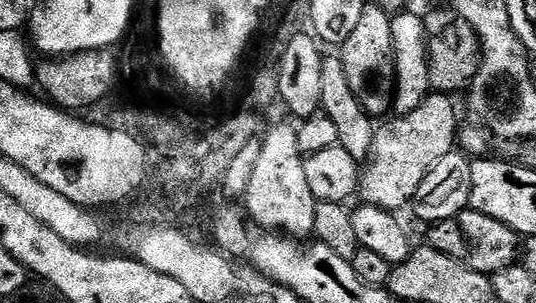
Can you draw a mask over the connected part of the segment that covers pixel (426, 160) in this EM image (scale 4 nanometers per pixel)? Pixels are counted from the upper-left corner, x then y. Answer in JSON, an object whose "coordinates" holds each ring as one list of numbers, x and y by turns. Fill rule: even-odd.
{"coordinates":[[431,94,411,114,394,115,373,133,373,146,364,165,359,185,359,196,364,203,387,212,396,213,417,195,419,186,427,174,447,154,454,151,459,140,457,108,449,94]]}

